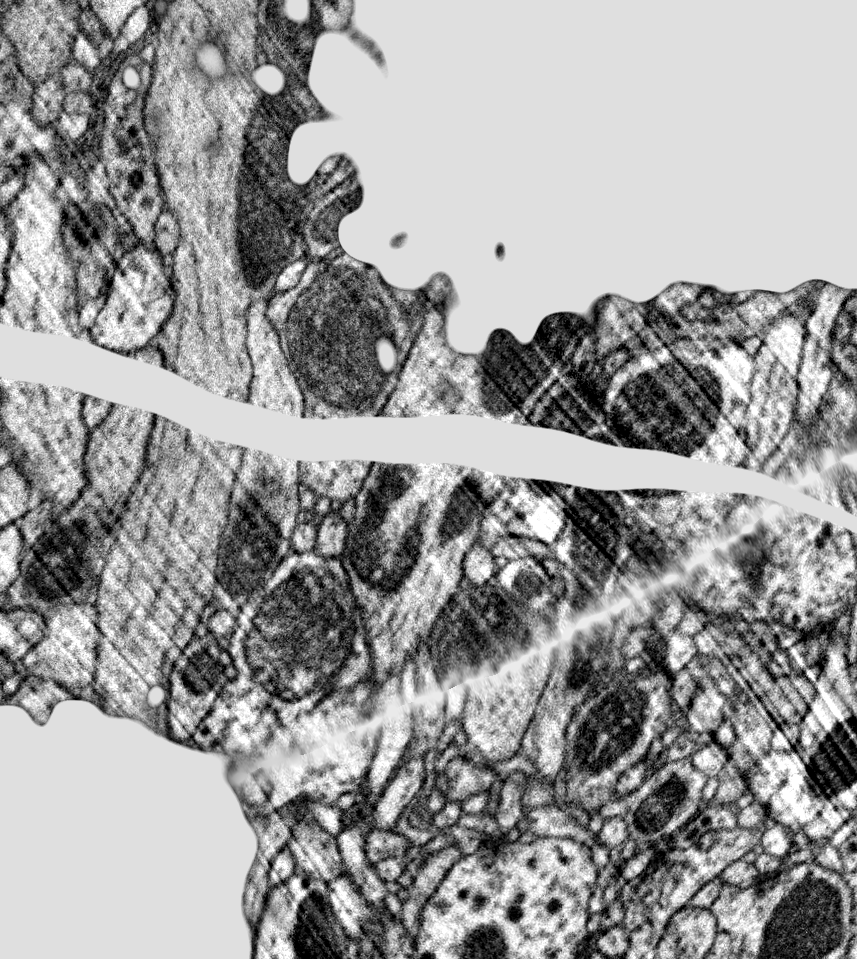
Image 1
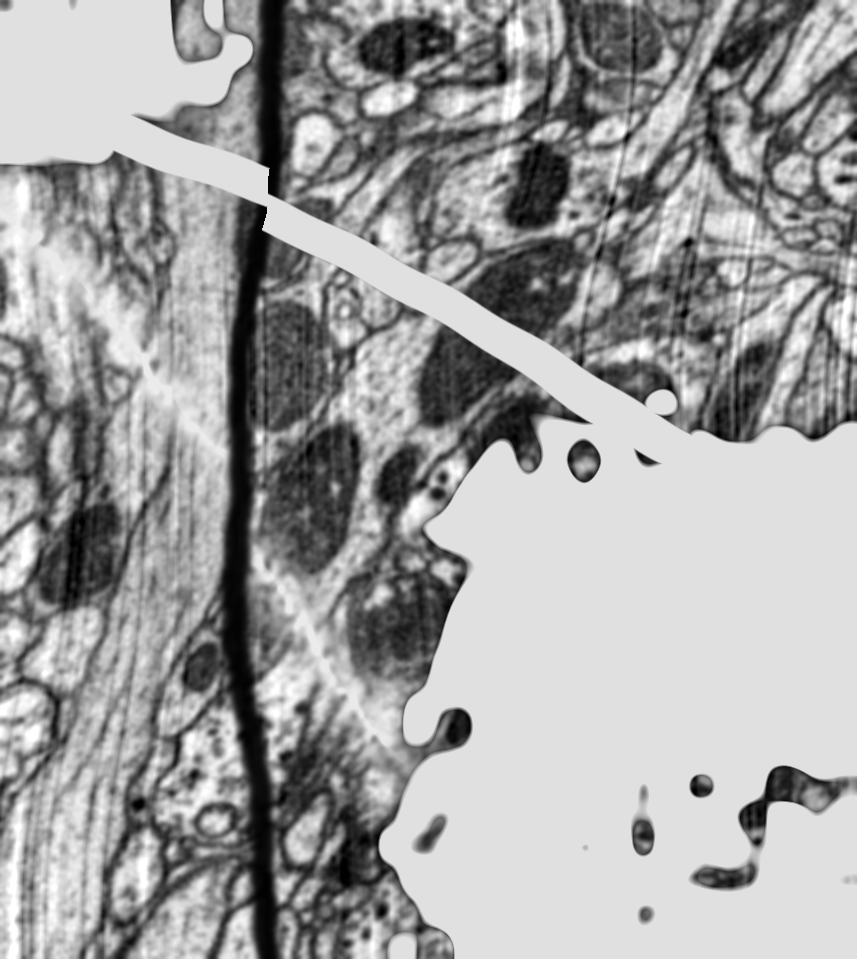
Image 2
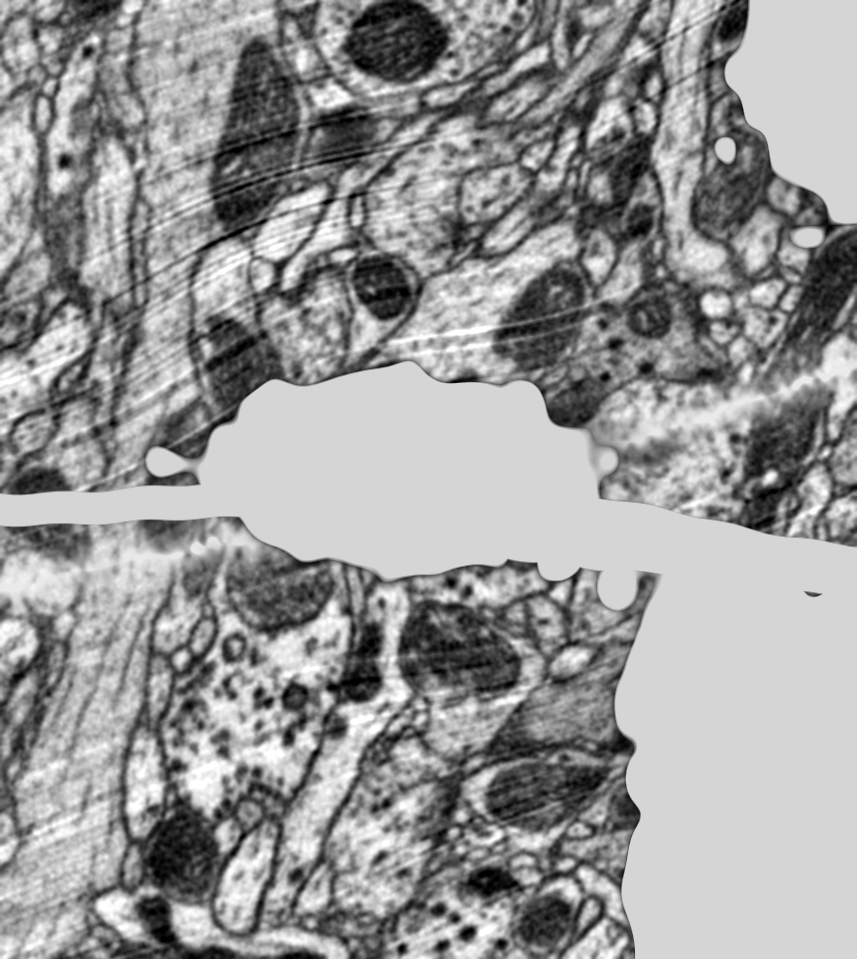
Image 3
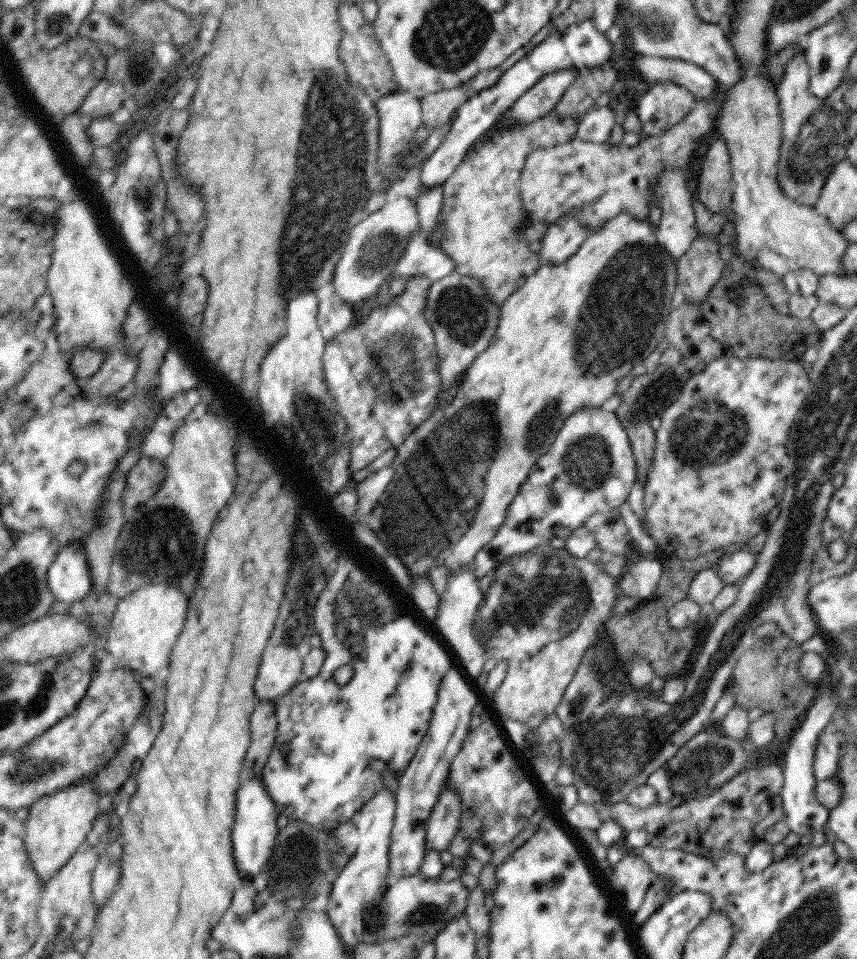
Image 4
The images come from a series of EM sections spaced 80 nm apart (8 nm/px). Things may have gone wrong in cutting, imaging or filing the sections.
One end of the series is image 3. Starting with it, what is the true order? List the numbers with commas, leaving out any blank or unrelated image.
3, 4, 2, 1

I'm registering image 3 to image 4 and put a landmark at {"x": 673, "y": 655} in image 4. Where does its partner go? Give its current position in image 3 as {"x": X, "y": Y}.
{"x": 606, "y": 719}

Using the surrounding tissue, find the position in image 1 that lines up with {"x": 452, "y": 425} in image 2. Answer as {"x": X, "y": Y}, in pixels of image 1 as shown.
{"x": 528, "y": 396}

